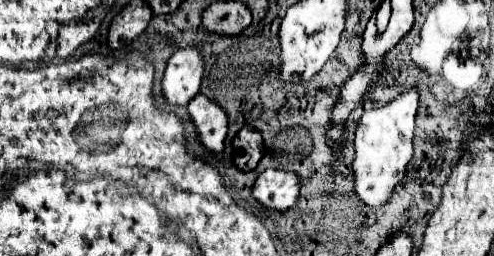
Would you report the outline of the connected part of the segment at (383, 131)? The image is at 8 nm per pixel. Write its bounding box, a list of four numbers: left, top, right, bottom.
[354,87,418,207]

